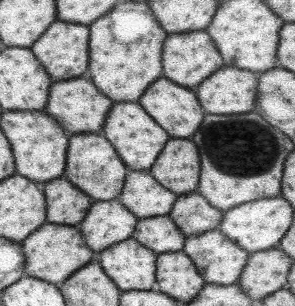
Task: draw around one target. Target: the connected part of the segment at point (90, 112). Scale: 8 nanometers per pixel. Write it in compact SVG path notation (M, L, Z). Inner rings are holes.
M67 79L66 81L58 81L50 85L50 93L48 93L48 103L44 107L44 111L60 123L60 127L67 133L98 133L102 129L104 117L106 117L108 109L113 101L106 99L106 95L102 95L90 81L86 79Z

